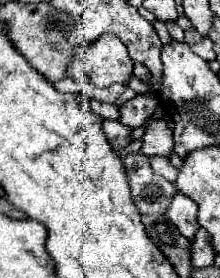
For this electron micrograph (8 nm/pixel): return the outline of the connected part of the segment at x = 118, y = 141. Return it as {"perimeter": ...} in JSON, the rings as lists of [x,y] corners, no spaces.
{"perimeter":[[[105,120],[105,134],[109,144],[113,146],[113,150],[121,150],[125,146],[131,144],[131,128],[117,122],[117,120]]]}

